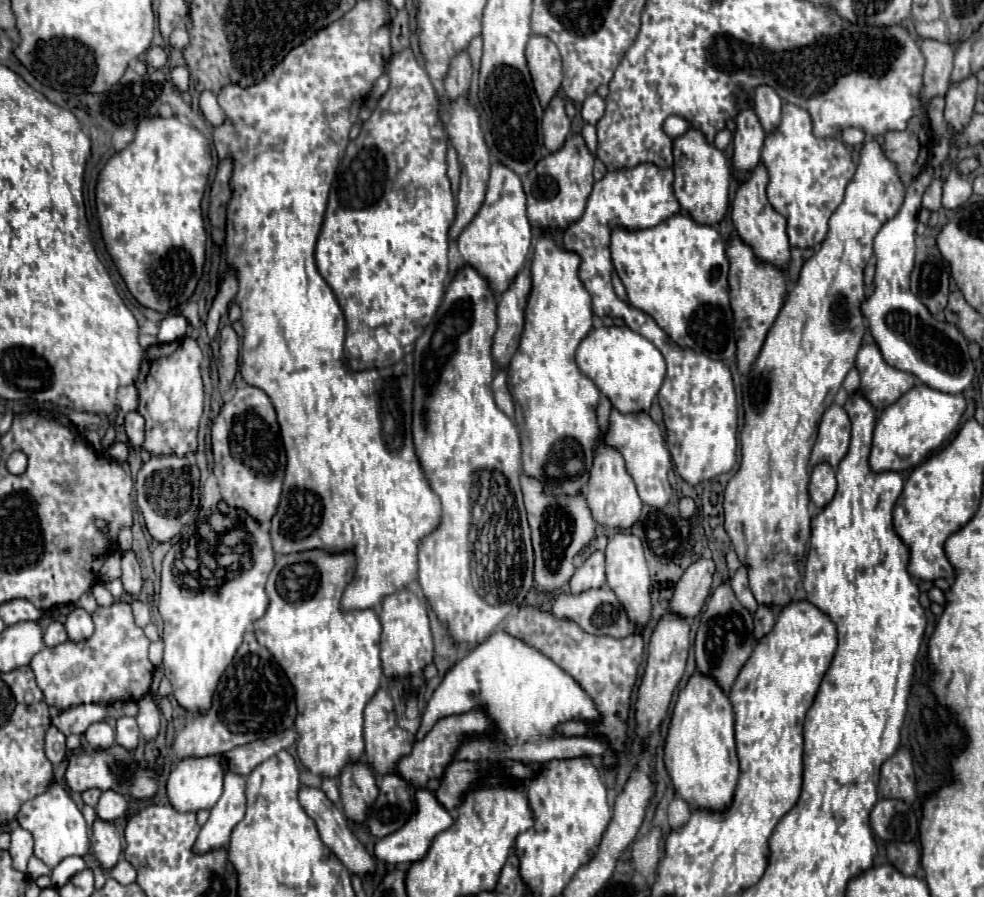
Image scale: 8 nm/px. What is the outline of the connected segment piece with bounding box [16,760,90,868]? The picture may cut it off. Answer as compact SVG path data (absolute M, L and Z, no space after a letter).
M66 760L56 766L56 772L54 772L56 782L44 794L28 800L16 816L16 822L28 832L32 832L34 836L34 856L38 856L44 864L52 868L68 856L84 856L90 848L86 820L82 812L78 810L78 806L74 804L74 800L64 790L64 784L62 784L64 772L66 772Z

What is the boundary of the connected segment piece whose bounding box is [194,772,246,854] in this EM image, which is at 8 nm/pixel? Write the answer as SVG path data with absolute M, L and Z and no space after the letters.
M232 772L226 774L224 792L216 802L216 806L210 810L210 818L198 834L198 840L194 844L194 854L206 854L224 848L228 844L234 826L244 818L246 810L244 784L246 784L244 776Z

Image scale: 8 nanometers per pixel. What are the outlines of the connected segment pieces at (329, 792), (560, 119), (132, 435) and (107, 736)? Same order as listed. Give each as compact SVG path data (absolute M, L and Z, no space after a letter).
M324 778L321 783L321 789L333 803L337 803L340 800L337 778Z
M556 96L546 108L542 120L542 132L544 132L544 146L548 148L548 152L556 152L558 148L562 148L562 144L570 136L570 118L564 112L564 100L560 96Z
M138 412L126 414L126 434L128 434L128 442L132 446L144 444L144 418Z
M98 722L98 724L92 724L86 732L84 732L86 740L90 742L92 748L96 750L102 750L102 748L110 748L114 744L114 730L108 722Z

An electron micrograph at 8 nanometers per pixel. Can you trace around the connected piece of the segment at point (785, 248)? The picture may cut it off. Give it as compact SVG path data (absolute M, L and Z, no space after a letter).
M762 164L756 166L756 170L752 172L748 182L742 182L734 204L732 204L732 222L734 228L740 236L740 240L744 244L750 244L750 248L754 248L754 254L758 256L758 260L762 262L770 262L776 268L782 268L788 264L790 260L790 244L788 244L788 236L786 236L786 218L780 216L768 202L766 198L766 186L768 186L768 174L766 168Z

